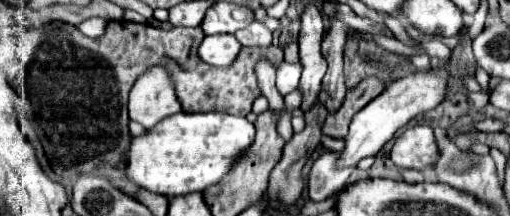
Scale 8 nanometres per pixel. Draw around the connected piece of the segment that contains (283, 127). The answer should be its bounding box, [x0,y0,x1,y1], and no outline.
[277,115,293,139]

